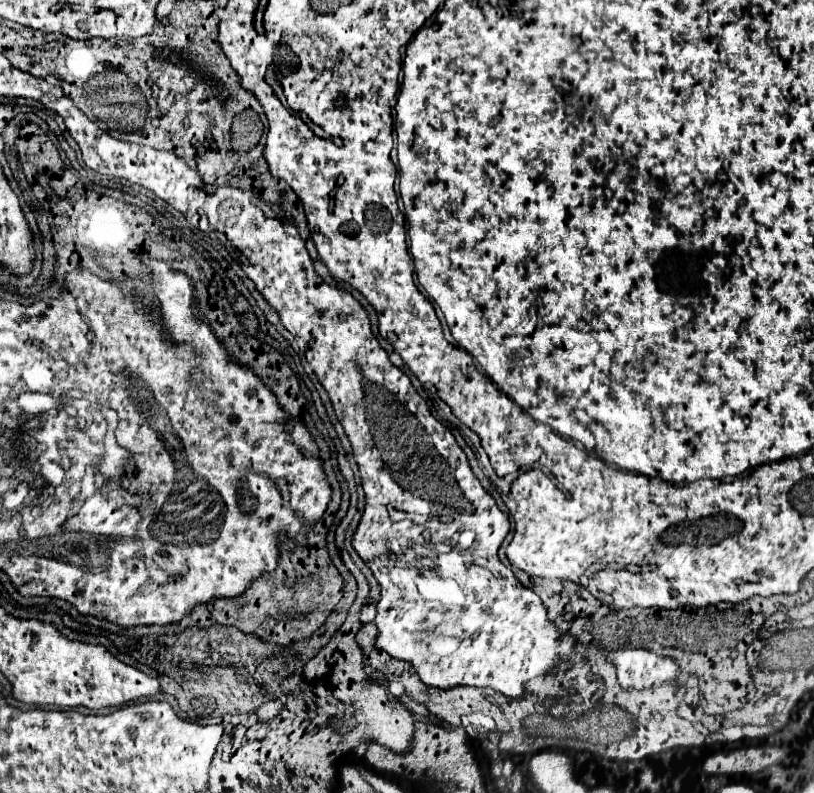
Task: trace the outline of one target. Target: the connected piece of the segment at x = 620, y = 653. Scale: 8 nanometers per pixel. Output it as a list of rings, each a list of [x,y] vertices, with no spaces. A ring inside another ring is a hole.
[[[602,649],[602,653],[606,653],[608,661],[616,667],[622,689],[652,689],[674,681],[680,669],[672,657],[660,657],[648,649]]]

